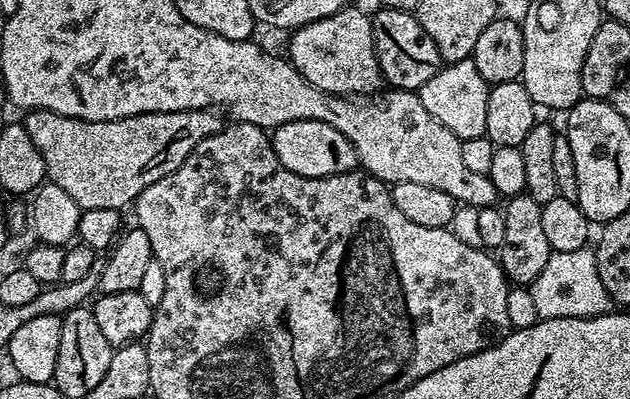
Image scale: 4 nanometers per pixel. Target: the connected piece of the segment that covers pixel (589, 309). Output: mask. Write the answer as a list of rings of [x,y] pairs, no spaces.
[[[587,248],[576,252],[553,252],[548,264],[544,264],[544,269],[540,276],[528,287],[530,302],[534,305],[534,310],[538,313],[539,319],[544,318],[595,318],[601,314],[609,314],[612,310],[612,303],[608,296],[608,288],[600,281],[600,272],[596,268],[596,256],[593,249]]]

